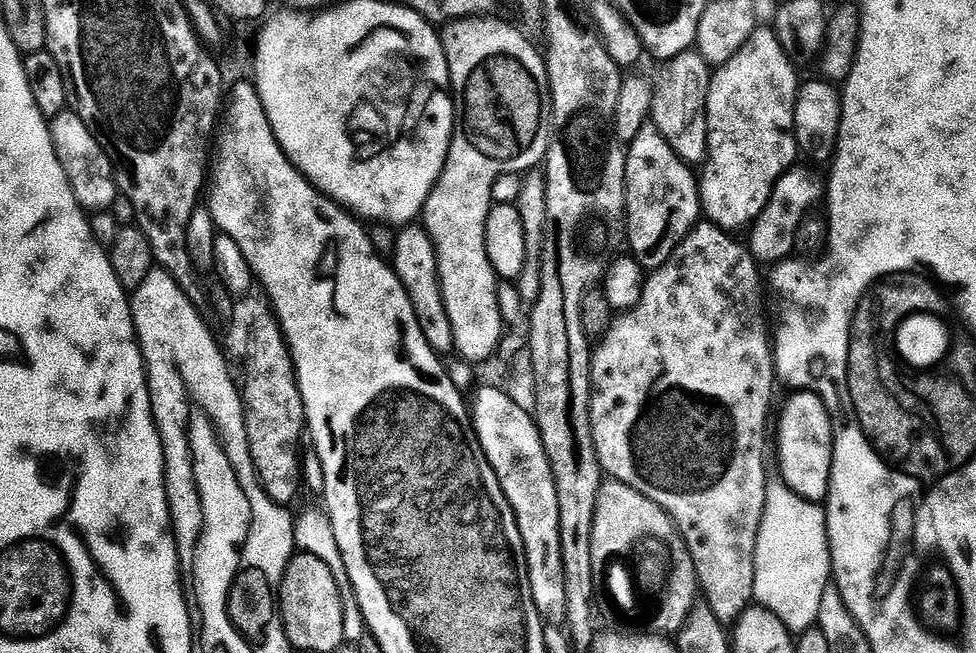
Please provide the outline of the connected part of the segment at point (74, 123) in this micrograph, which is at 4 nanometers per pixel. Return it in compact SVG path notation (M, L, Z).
M65 110L50 120L54 150L58 154L58 162L62 162L62 170L66 170L66 178L78 198L78 202L89 213L95 214L99 208L111 209L117 196L117 169L112 166L113 157L107 147L95 136L93 125L87 124L78 114Z

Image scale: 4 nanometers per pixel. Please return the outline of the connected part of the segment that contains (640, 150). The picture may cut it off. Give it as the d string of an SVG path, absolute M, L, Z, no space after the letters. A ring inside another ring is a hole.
M654 123L641 126L638 136L626 144L625 154L625 210L626 240L631 256L640 263L641 268L651 270L661 268L674 254L674 250L690 234L690 230L701 223L700 186L697 177L692 177L693 169L672 149L672 144L658 130Z

